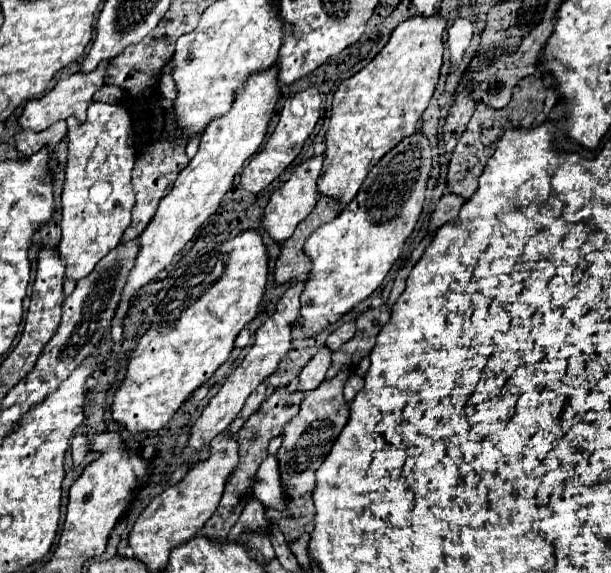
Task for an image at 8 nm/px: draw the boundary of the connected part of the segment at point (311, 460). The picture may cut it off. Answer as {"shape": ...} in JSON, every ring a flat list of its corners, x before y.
{"shape":[[345,368,331,380,325,380,315,390,307,392,305,400,301,402,301,412,291,422,287,422,287,426,283,430,283,446,279,448,277,458,279,458,279,466,281,466,283,484,291,496,291,520,283,520,283,516,279,516,279,512,271,512,271,510,267,510,265,516,267,516,267,520,275,520,279,524,281,532,285,534,285,538,289,542,297,540,305,532,309,532,309,534,313,532,315,470,321,466,321,462,329,454,333,442,337,440,337,436,341,434,341,430,345,428,345,424,349,420,349,406,343,398,343,386,349,376,351,376,351,370]]}

